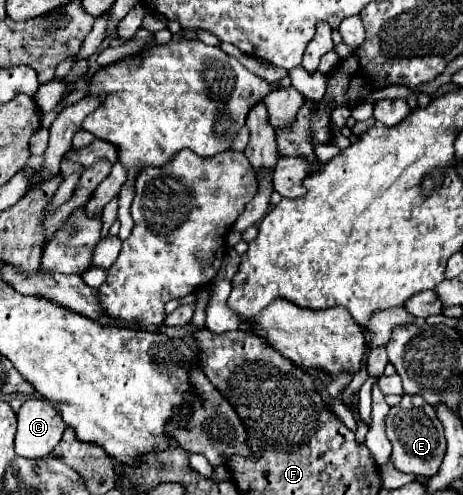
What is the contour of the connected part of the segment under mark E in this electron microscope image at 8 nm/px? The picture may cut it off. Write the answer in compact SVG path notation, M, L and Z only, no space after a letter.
M404 395L398 409L392 411L392 461L404 473L434 475L444 457L444 429L434 407L424 403L420 395Z

